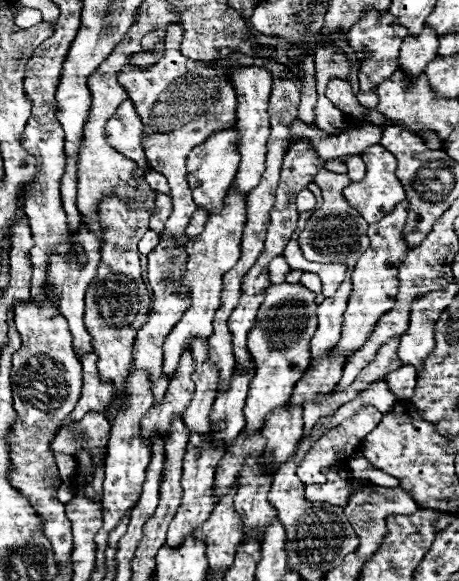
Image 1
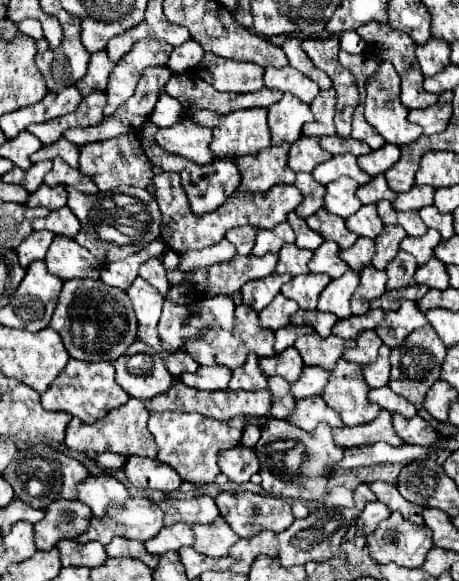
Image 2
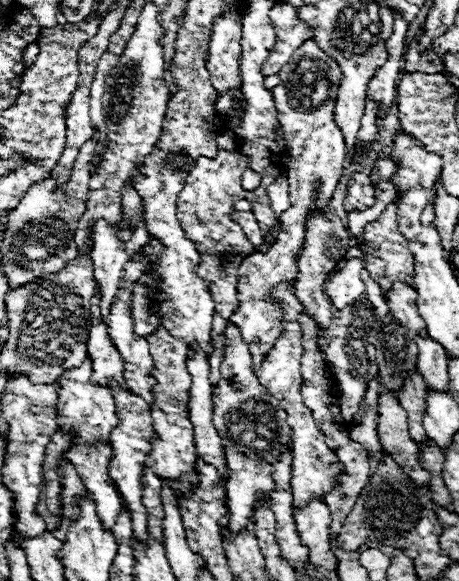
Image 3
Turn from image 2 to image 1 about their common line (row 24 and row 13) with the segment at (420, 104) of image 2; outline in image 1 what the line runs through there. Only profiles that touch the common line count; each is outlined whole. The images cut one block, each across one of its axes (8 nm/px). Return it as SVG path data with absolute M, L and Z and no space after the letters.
M370 8L352 26L352 30L348 34L350 34L348 44L352 46L352 50L364 50L370 54L370 58L364 64L360 64L360 68L358 68L358 80L360 80L358 100L360 100L360 104L366 104L366 108L374 108L378 104L378 96L374 90L380 82L388 80L398 70L398 66L400 66L398 50L400 50L400 44L404 42L406 34L408 34L408 30L390 12L378 12L374 8Z

